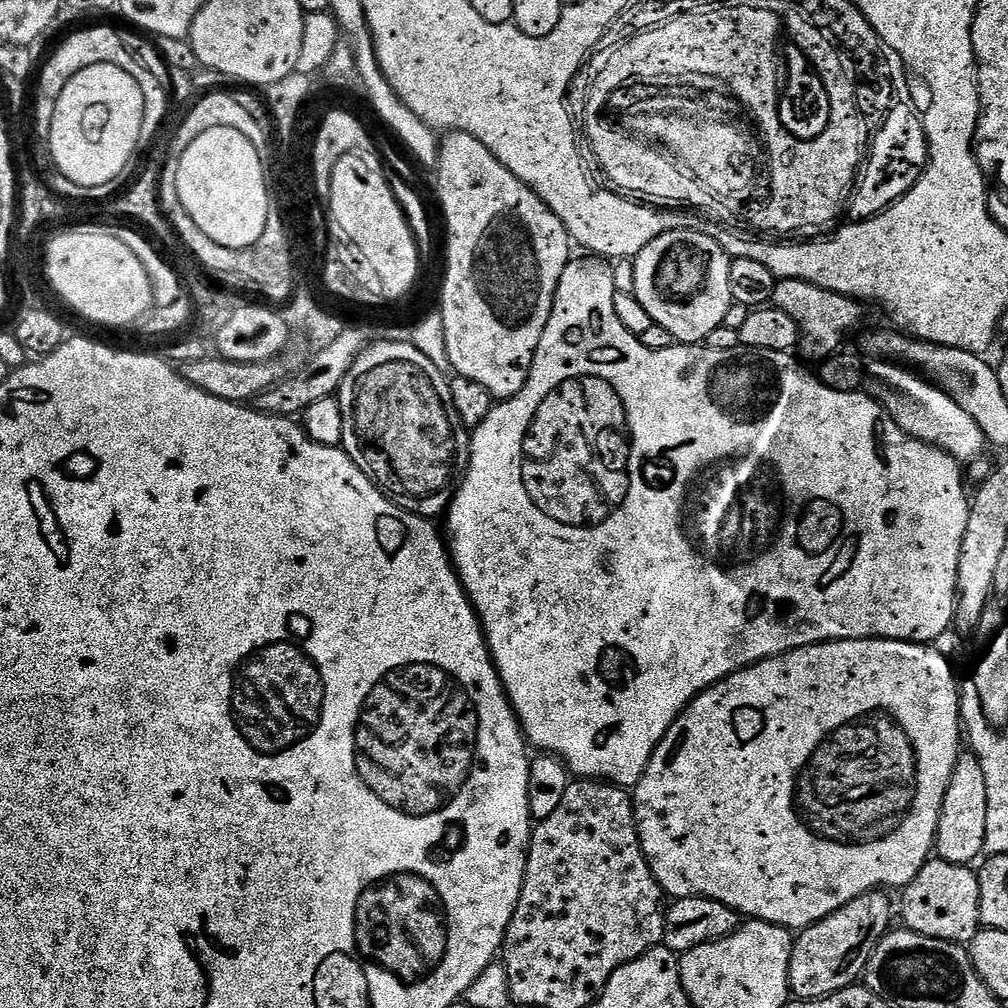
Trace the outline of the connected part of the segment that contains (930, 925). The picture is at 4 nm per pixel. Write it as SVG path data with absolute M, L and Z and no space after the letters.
M939 858L929 859L928 863L922 866L918 878L910 882L908 887L903 889L904 896L904 920L911 931L945 940L951 944L971 945L976 933L981 931L980 923L980 878L971 867L962 864L951 864Z

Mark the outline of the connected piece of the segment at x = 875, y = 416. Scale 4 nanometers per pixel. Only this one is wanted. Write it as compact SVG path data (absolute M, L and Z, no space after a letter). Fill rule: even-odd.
M580 254L577 260L576 257L569 259L566 270L562 270L552 313L538 342L526 386L509 400L499 401L482 423L471 429L472 453L468 468L446 509L446 543L464 592L484 626L484 639L488 642L496 673L504 683L504 692L516 711L529 745L564 761L573 777L632 790L642 778L654 750L693 698L743 668L772 656L781 656L783 652L792 652L808 644L824 644L828 640L907 640L913 644L928 644L936 642L947 628L951 629L970 492L964 489L966 472L957 457L934 444L915 440L898 426L875 395L868 393L867 396L864 390L843 392L826 386L819 375L812 373L811 376L792 352L743 346L734 350L714 350L700 344L679 342L657 352L642 346L640 337L626 330L618 314L614 314L617 290L612 269L613 265L603 256ZM748 448L768 455L768 460L780 468L780 476L784 476L782 496L788 504L784 511L784 540L780 540L758 566L730 574L712 568L712 564L704 564L690 547L690 538L680 524L690 500L688 487L695 482L696 475L715 460L731 461L735 452L748 452Z

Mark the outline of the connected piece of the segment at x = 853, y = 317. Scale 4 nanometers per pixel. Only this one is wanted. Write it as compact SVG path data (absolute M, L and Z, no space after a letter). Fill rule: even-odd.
M777 279L770 304L794 318L794 322L800 327L799 355L805 361L813 362L819 362L841 351L843 344L840 343L859 326L866 311L861 301L834 294L834 290L822 290L822 286L814 286L801 280Z

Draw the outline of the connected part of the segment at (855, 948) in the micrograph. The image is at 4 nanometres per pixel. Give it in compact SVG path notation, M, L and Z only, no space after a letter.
M882 890L860 895L797 935L788 975L789 989L797 999L819 1000L832 996L851 987L863 975L877 942L892 926L892 904L887 896Z

